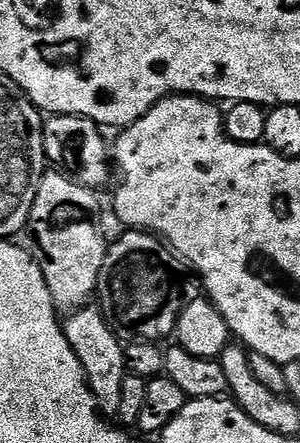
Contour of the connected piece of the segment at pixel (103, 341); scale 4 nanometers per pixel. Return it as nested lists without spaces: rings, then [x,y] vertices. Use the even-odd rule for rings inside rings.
[[[85,305],[79,311],[73,311],[63,320],[64,336],[70,341],[70,349],[74,349],[74,357],[84,370],[84,380],[88,382],[90,393],[94,397],[96,407],[105,417],[119,416],[119,403],[122,401],[122,381],[125,377],[124,349],[125,344],[110,329],[106,317],[99,306]]]

